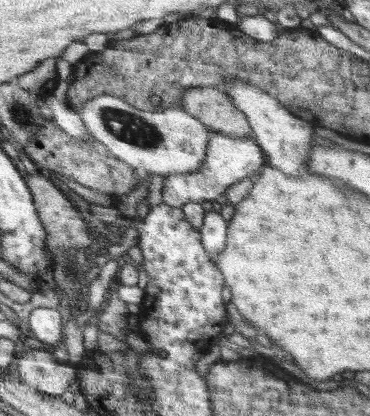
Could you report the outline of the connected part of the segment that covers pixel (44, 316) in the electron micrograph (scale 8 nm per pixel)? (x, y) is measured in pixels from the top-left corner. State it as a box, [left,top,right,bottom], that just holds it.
[29,307,61,346]

